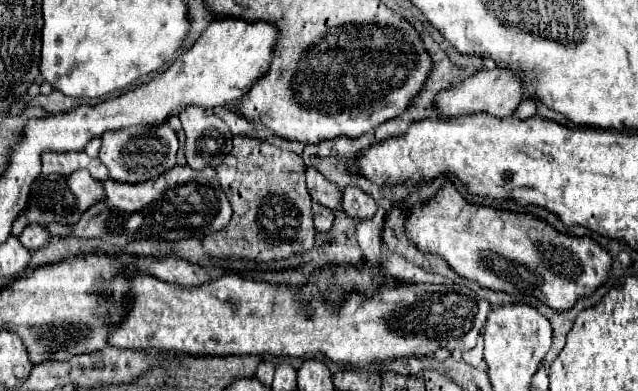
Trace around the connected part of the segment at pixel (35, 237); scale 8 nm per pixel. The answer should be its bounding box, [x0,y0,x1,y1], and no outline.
[19,225,51,251]

